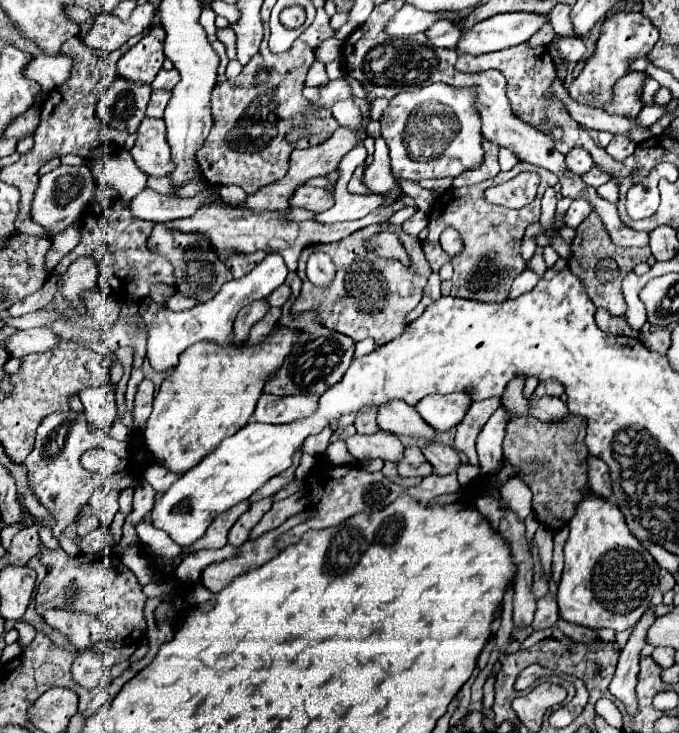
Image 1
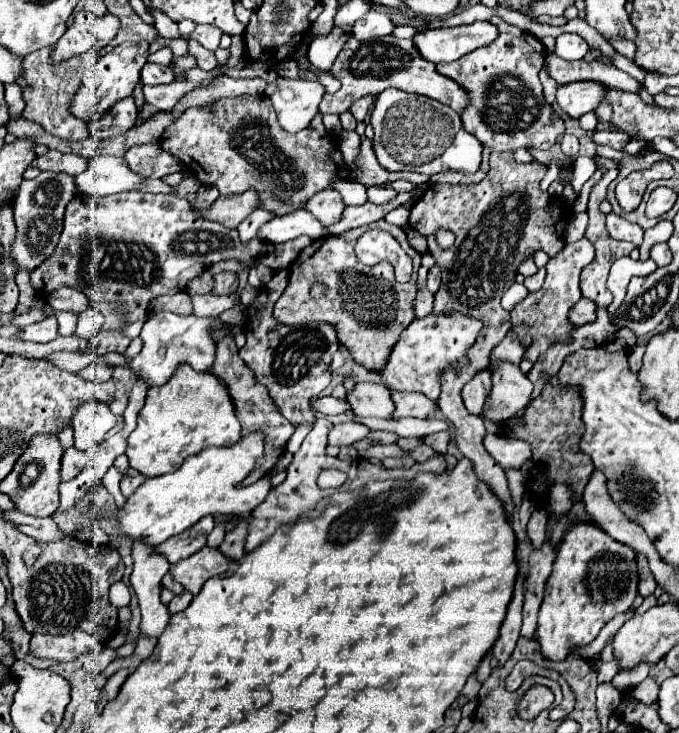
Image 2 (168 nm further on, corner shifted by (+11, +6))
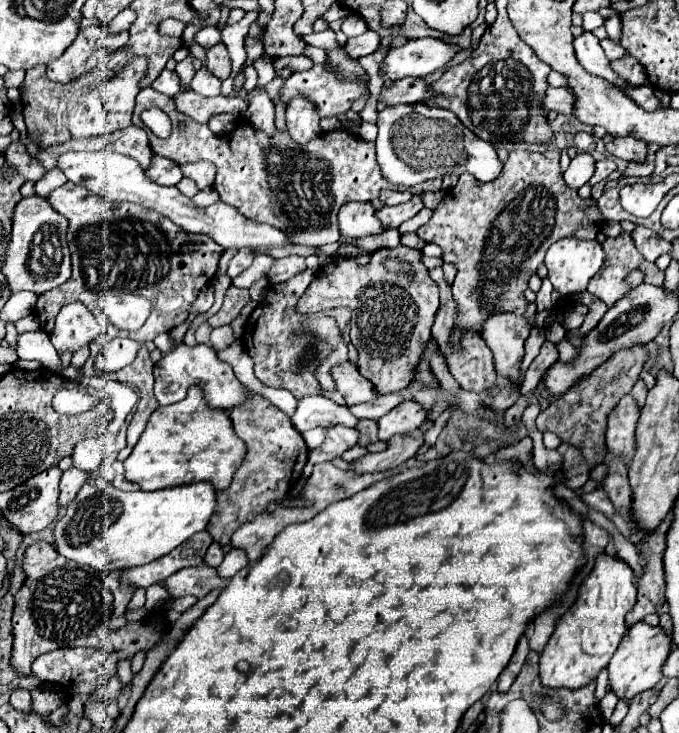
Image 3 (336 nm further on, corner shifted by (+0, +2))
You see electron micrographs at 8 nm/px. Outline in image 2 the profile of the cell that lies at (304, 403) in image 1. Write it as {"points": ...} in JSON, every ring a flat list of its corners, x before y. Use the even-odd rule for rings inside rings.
{"points":[[326,396,326,398,318,398,318,400,312,400,310,402,310,408,316,410,316,412,322,412,326,416,332,416,332,414,340,414,340,412,346,412,350,410,350,406,342,400,336,400,334,396]]}

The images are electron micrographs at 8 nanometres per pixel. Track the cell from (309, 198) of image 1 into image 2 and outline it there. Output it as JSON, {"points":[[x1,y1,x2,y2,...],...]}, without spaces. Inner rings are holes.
{"points":[[332,188,328,190,320,190,316,192,306,204,306,210,310,210,322,224,332,224,334,220,340,220,342,210,344,210,344,202,340,198,340,194]]}

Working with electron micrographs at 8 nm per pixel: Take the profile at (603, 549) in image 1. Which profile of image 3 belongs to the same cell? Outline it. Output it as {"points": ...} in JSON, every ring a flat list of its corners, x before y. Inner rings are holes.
{"points":[[601,554,589,578,579,588,577,602,557,622,557,628,541,652,539,678,545,688,579,690,593,680,609,664,621,638,625,636,625,614,635,604,637,586,631,568,619,558]]}

